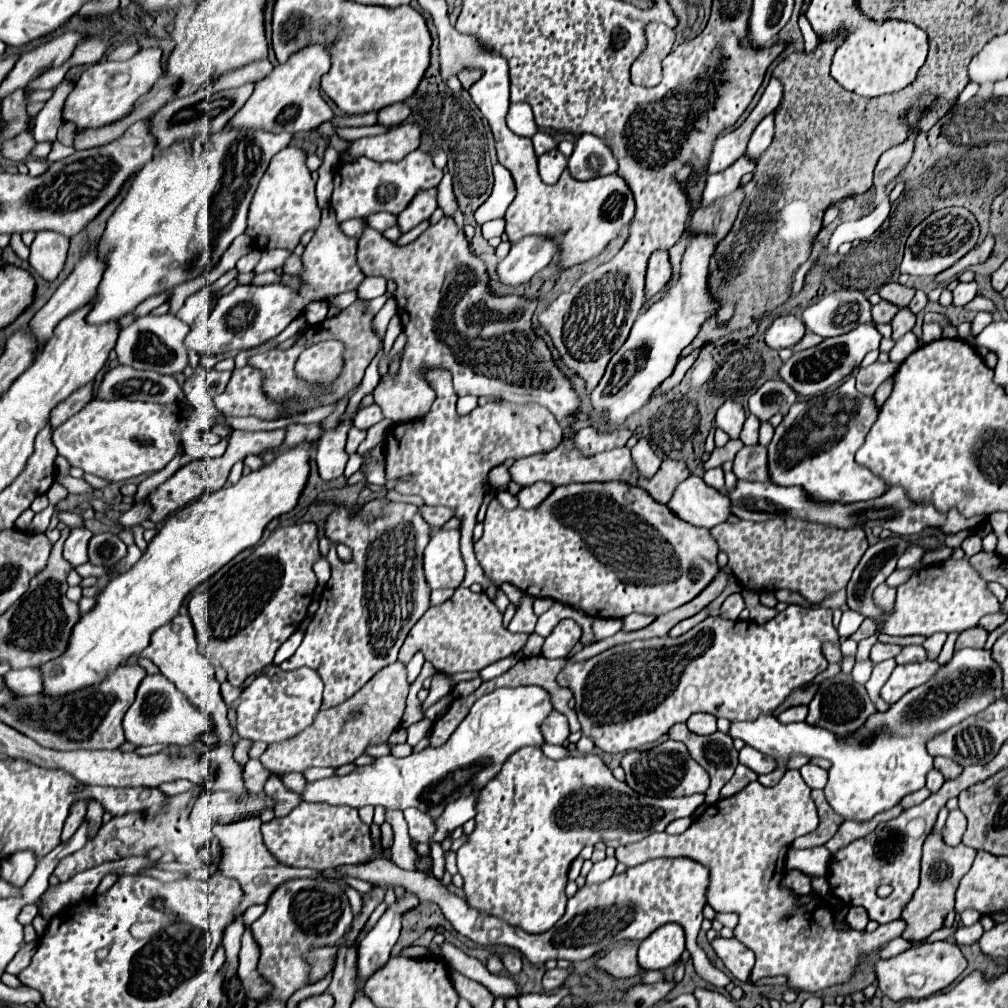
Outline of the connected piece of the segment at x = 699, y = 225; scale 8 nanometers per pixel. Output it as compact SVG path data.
M737 188L733 194L717 200L709 208L703 206L697 208L697 212L693 212L691 220L687 222L683 236L689 236L689 228L693 228L693 232L713 232L717 240L723 240L735 222L741 202L743 202L743 192Z

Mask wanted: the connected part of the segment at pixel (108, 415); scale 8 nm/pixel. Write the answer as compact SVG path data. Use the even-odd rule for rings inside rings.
M93 400L53 432L53 444L71 466L111 482L123 482L165 468L179 450L179 404L157 412L157 404L133 400Z

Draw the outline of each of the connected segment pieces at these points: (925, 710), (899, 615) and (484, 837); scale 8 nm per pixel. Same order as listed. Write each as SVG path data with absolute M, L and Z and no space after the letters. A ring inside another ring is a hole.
M961 648L955 650L953 658L939 666L939 670L921 686L909 690L905 696L901 696L895 704L889 706L885 712L875 712L867 718L867 722L853 730L853 734L837 736L829 730L823 730L819 726L811 726L807 722L793 722L793 724L781 724L775 716L759 716L753 722L733 722L729 734L733 738L741 738L745 744L757 748L763 754L769 754L777 760L777 768L766 775L760 775L758 781L763 786L775 786L781 780L781 772L785 772L785 760L789 760L791 754L803 754L809 758L827 758L831 760L829 768L829 780L825 784L825 798L831 804L831 808L843 816L845 820L865 822L871 820L875 814L885 812L901 802L903 796L919 790L925 786L925 776L933 768L933 756L927 752L927 742L955 726L967 716L983 712L989 704L993 704L997 698L1003 696L1003 672L997 668L997 662L991 656L991 650L977 650L977 648Z
M945 560L941 564L929 566L919 574L913 574L905 584L897 588L897 602L891 616L883 616L873 602L873 592L869 588L847 586L847 606L861 612L865 618L883 622L878 634L923 634L931 636L935 632L963 632L979 624L985 614L999 612L999 600L987 590L985 580L969 566L967 560Z
M521 748L509 756L501 772L477 794L477 826L469 834L469 842L457 850L457 868L465 884L465 900L475 910L489 912L529 934L541 934L563 916L567 904L567 870L585 846L597 844L599 840L617 840L619 844L639 842L653 832L663 832L671 820L693 814L703 802L705 794L681 798L641 796L625 782L619 782L597 754L551 760L539 748Z

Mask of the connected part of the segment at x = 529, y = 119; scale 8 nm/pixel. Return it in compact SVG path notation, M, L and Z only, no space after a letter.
M511 104L511 110L507 114L507 126L513 128L515 134L529 138L538 131L529 104Z

